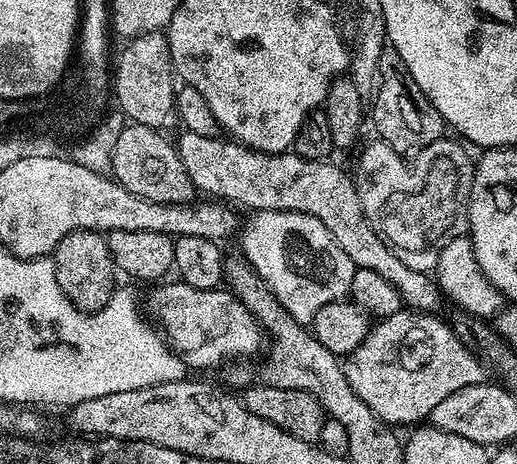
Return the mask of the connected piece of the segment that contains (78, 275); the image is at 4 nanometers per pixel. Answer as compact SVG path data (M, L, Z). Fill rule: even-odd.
M78 229L56 247L53 260L55 262L55 278L63 294L73 302L80 313L96 313L109 303L111 294L117 288L117 270L115 260L107 246L107 238L102 233L94 233L88 229Z

